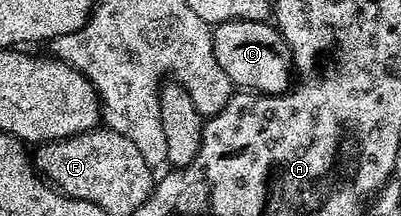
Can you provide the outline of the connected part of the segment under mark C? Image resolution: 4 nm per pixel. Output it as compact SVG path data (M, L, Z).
M222 21L211 31L213 55L236 90L274 95L286 93L293 85L291 48L274 24L267 21Z

